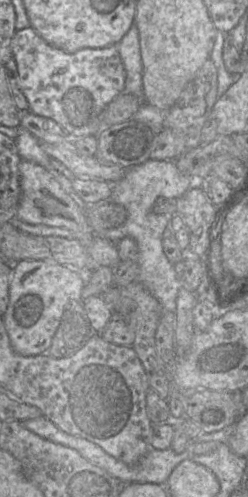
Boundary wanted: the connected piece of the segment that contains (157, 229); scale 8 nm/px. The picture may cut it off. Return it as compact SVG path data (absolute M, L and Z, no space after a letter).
M149 159L142 164L129 167L124 176L113 184L112 194L108 199L126 208L128 213L126 221L119 227L95 234L117 244L125 237L131 237L137 242L139 248L137 262L140 266L137 281L151 292L164 311L176 313L180 289L175 267L166 257L162 243L163 233L173 214L155 214L152 208L158 197L180 198L194 184L195 179L180 172L174 160Z

